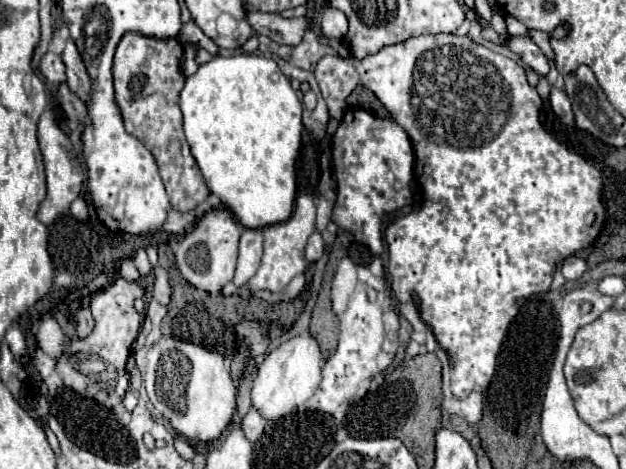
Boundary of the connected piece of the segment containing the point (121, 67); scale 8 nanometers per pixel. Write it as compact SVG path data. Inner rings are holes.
M125 33L117 45L113 63L115 101L121 109L125 129L141 139L153 153L171 205L181 213L195 209L211 193L183 135L183 115L179 109L179 93L185 85L181 71L183 53L185 47L179 39L155 39L139 33Z

